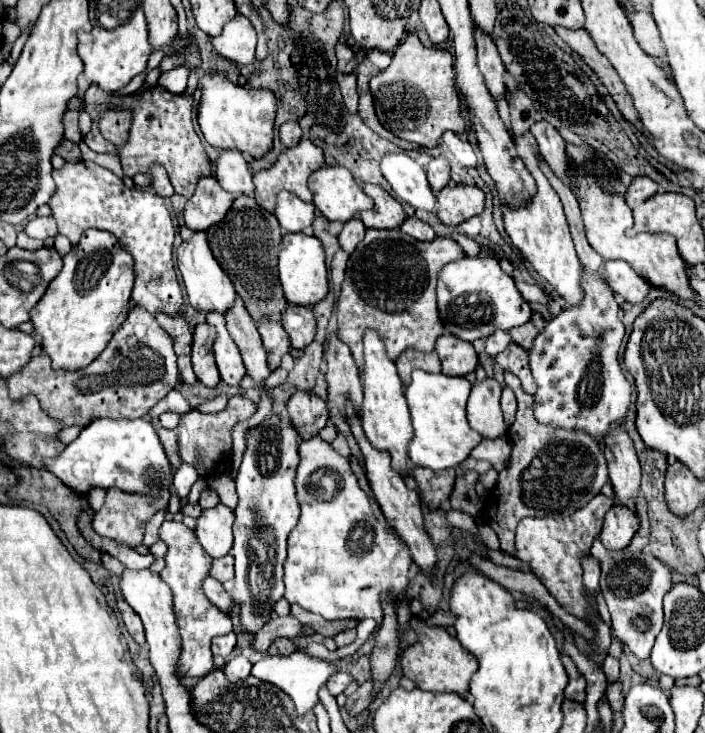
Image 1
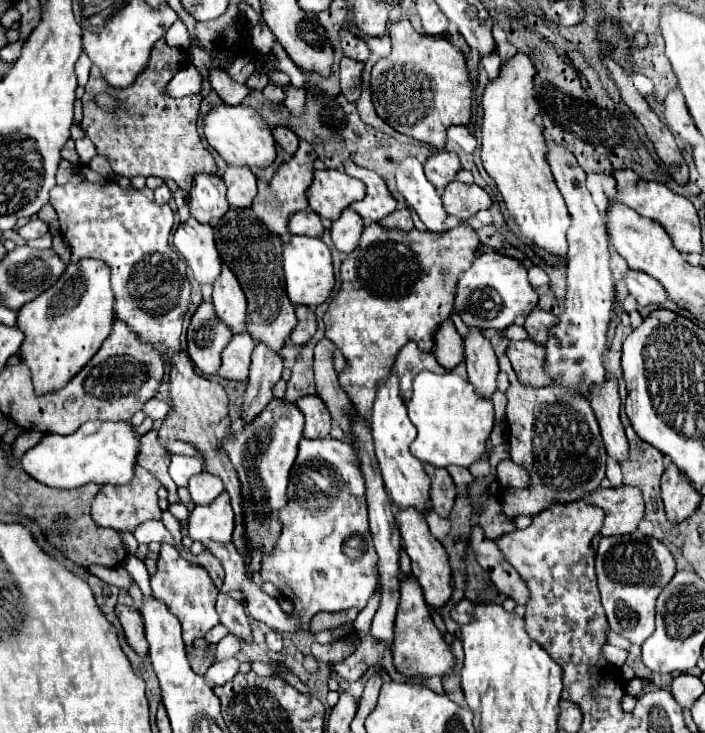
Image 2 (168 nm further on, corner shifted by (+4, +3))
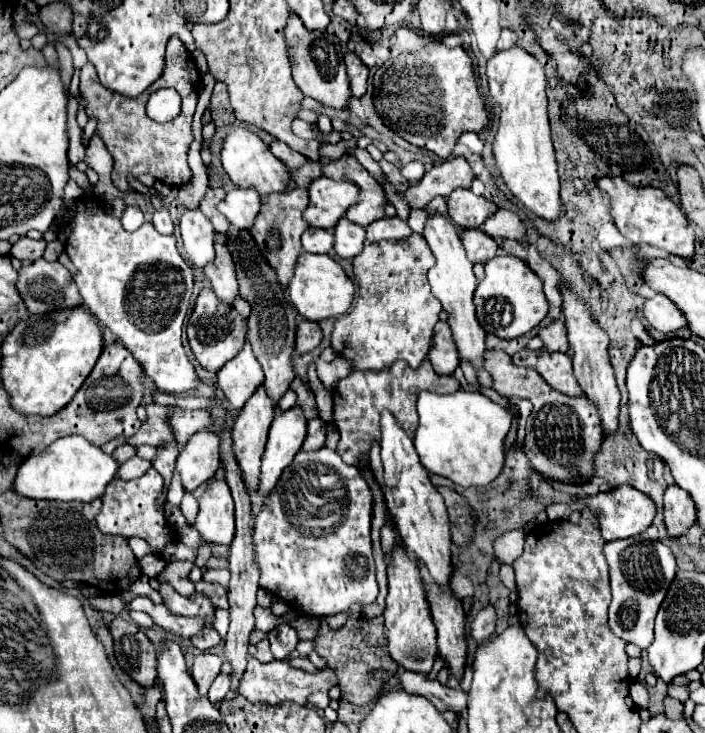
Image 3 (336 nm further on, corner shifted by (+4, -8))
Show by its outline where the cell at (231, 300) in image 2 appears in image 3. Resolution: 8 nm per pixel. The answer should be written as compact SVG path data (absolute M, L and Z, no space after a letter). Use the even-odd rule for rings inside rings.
M217 234L215 252L217 252L215 262L205 268L205 276L211 280L217 298L223 300L227 306L233 306L237 298L237 278L235 278L235 264L225 246L225 236Z

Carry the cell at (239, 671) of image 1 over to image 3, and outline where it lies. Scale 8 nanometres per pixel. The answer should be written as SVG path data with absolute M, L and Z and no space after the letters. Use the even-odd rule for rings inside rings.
M219 674L215 678L215 682L209 688L209 700L211 702L221 702L225 698L225 694L231 690L231 676L229 674Z

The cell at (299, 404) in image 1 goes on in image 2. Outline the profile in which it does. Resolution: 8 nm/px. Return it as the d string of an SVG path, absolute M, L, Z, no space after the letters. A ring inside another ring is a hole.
M317 395L303 397L301 401L297 401L297 407L305 415L305 429L303 429L305 439L323 439L329 435L331 417L325 403Z

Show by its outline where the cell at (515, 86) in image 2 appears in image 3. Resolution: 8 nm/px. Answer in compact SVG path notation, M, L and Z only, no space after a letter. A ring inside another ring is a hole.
M521 46L497 52L487 62L489 96L499 104L499 128L493 140L493 158L511 196L533 216L559 222L559 174L551 128L547 120L543 66Z

